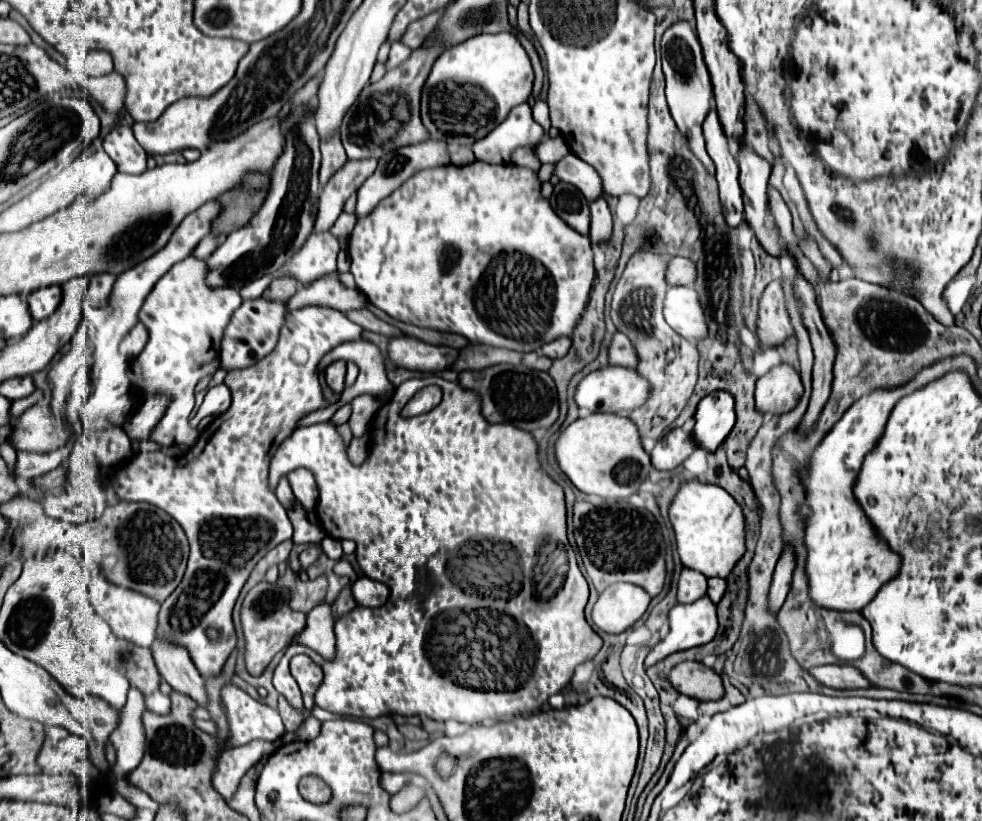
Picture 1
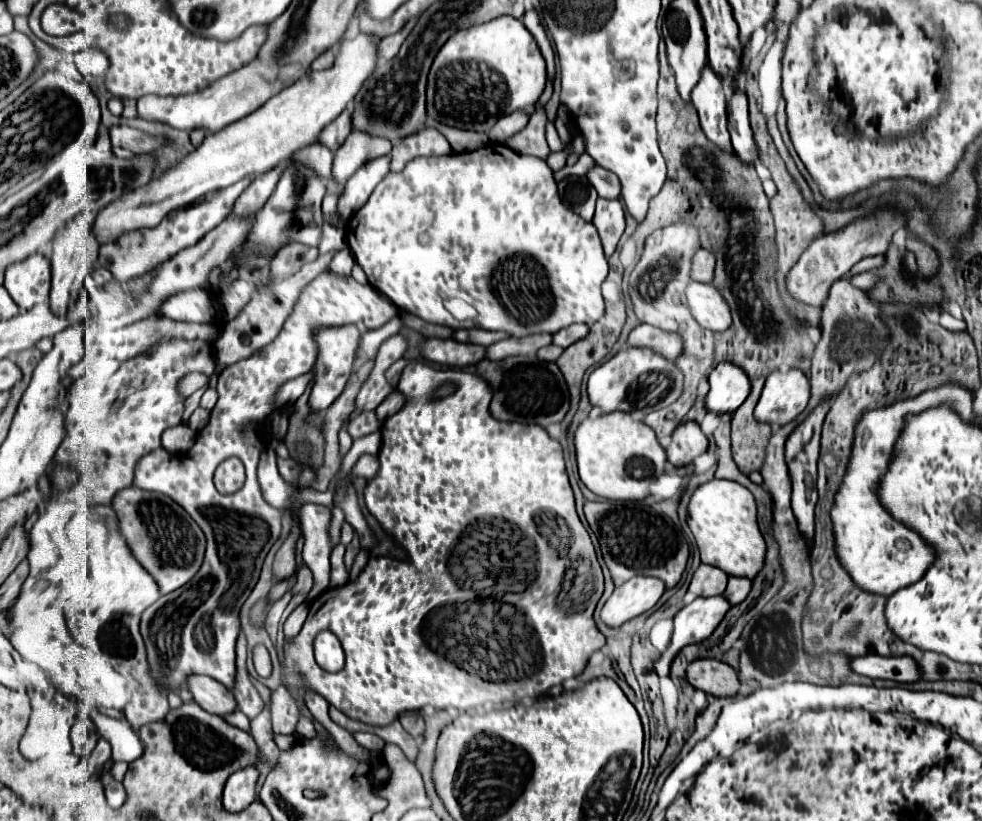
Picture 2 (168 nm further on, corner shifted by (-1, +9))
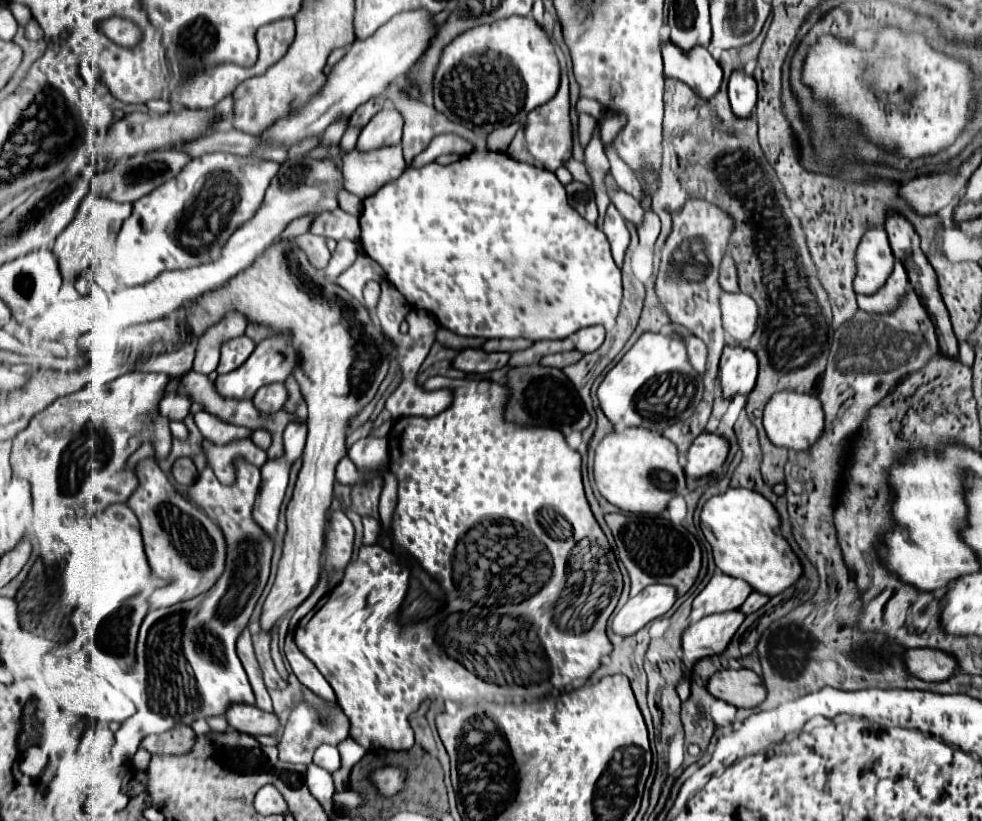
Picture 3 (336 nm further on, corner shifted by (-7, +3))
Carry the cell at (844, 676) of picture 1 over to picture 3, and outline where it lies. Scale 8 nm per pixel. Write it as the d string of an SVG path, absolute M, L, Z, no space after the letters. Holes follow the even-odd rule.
M909 649L903 655L905 669L927 683L939 683L955 673L955 661L947 653L937 653L935 649Z

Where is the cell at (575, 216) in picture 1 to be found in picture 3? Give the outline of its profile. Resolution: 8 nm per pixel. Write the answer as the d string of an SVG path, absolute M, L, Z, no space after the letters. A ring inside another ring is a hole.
M571 181L567 187L567 197L569 197L569 203L571 207L581 215L585 217L589 223L597 223L597 203L595 203L595 193L591 187L583 185L581 181Z

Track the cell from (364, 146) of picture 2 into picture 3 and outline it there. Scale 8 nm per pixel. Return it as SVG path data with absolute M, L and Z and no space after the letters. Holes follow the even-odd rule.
M385 107L381 109L381 113L373 117L373 121L369 121L369 125L365 125L355 149L373 151L385 145L397 145L401 143L401 129L403 129L401 113L393 107Z

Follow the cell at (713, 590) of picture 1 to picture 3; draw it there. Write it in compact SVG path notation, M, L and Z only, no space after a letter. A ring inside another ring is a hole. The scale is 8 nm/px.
M753 591L753 593L745 599L745 603L739 607L739 611L741 611L741 613L745 613L745 615L749 615L749 613L753 613L753 611L761 609L767 601L769 601L769 597L767 597L767 595Z

